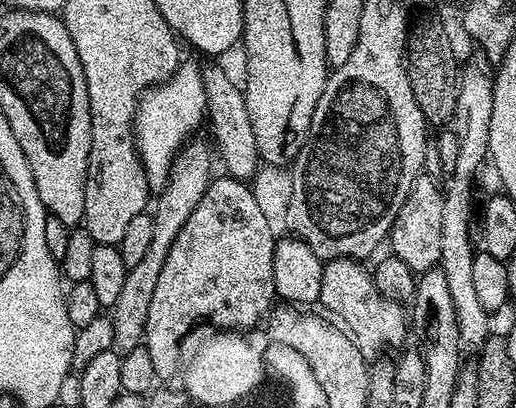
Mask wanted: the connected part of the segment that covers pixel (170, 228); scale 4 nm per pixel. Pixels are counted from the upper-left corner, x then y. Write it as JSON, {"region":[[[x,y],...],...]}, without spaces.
{"region":[[[195,139],[193,142],[187,143],[183,147],[179,157],[174,161],[174,168],[170,172],[170,179],[167,180],[165,188],[157,193],[156,203],[152,208],[152,217],[154,225],[152,226],[152,242],[148,248],[148,254],[144,255],[136,266],[126,270],[124,278],[124,287],[120,293],[120,298],[116,298],[112,315],[114,315],[114,344],[113,347],[119,353],[126,353],[128,350],[139,347],[143,343],[146,335],[146,323],[148,322],[148,305],[152,303],[152,294],[156,291],[156,282],[160,278],[160,270],[164,267],[164,258],[168,258],[168,250],[172,246],[172,242],[176,242],[176,234],[180,234],[180,230],[184,226],[184,222],[188,222],[188,214],[192,214],[192,210],[196,210],[196,206],[200,202],[200,198],[204,198],[206,187],[210,184],[212,173],[210,173],[210,152],[212,156],[212,148],[209,143]]]}

